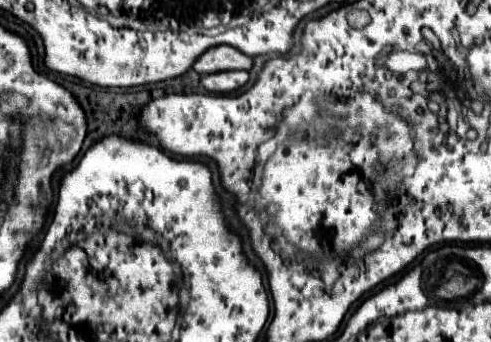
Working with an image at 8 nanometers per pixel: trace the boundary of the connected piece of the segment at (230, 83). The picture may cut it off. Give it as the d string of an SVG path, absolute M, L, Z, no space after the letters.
M224 70L224 72L214 72L206 74L200 78L202 86L210 92L232 92L238 90L248 82L248 72L246 70Z

